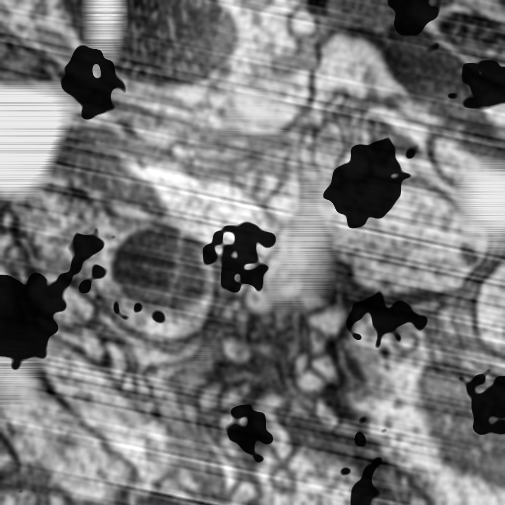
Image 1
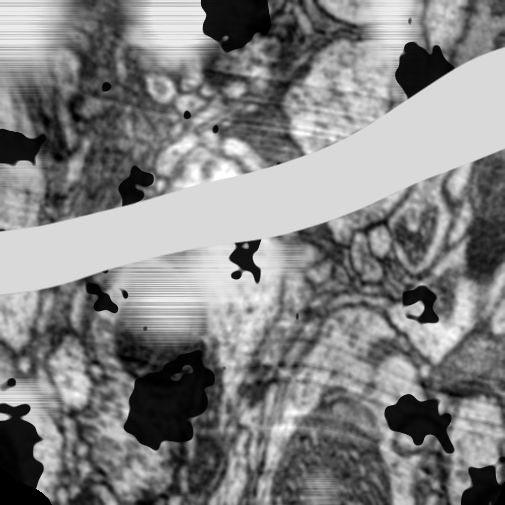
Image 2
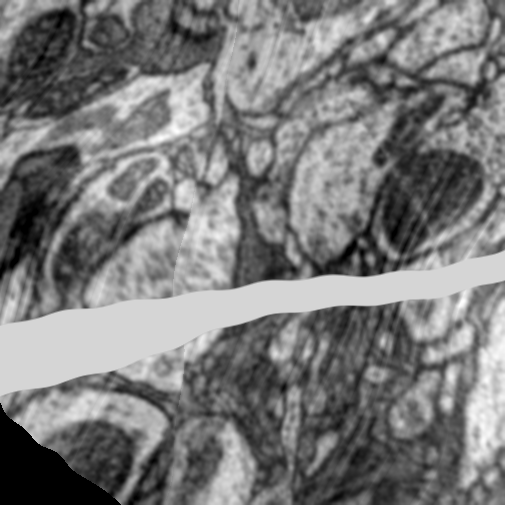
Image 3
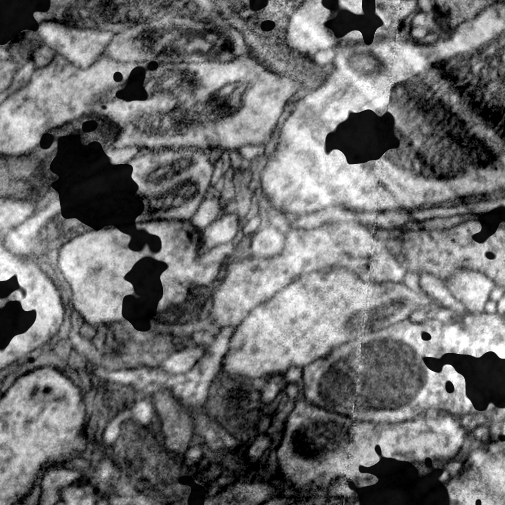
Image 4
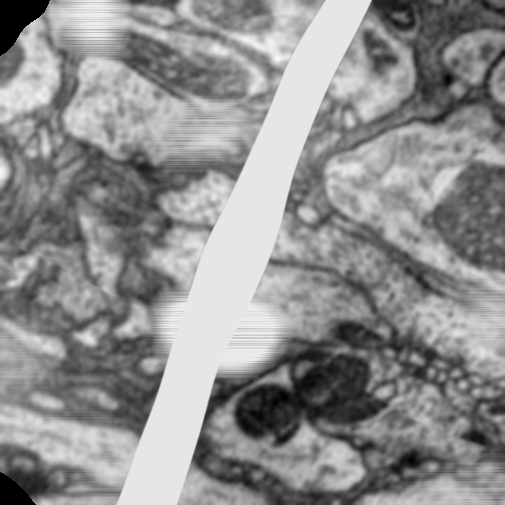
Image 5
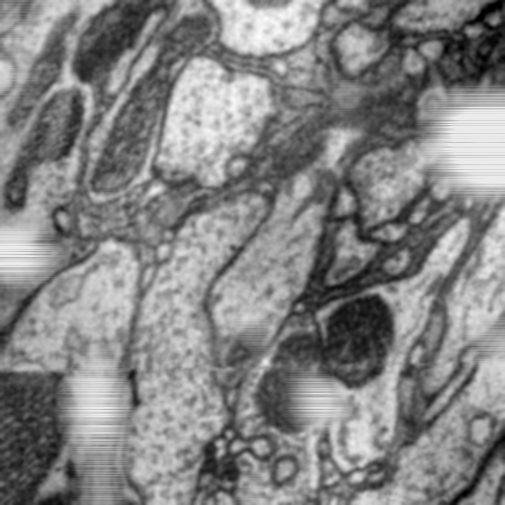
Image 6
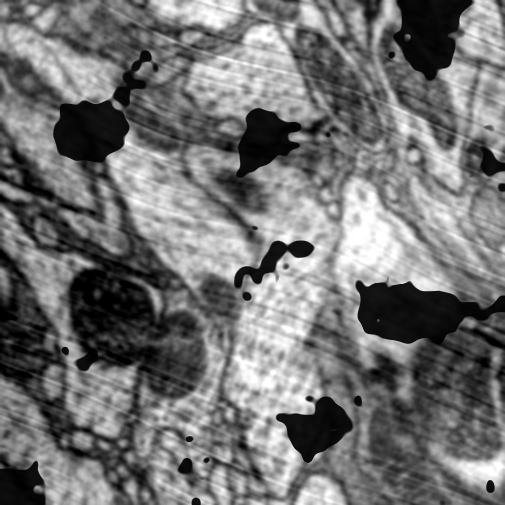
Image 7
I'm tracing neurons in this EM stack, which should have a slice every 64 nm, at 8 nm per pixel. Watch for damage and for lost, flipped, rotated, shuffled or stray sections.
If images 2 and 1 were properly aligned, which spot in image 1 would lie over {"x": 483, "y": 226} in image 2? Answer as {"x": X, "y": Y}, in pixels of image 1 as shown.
{"x": 454, "y": 107}

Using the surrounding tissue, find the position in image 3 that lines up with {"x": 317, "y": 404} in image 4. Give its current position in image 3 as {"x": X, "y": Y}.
{"x": 399, "y": 256}

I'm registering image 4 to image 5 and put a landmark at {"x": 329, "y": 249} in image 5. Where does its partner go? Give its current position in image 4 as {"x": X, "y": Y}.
{"x": 292, "y": 258}

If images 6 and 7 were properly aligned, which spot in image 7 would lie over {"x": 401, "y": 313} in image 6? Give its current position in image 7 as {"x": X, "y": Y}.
{"x": 63, "y": 290}

